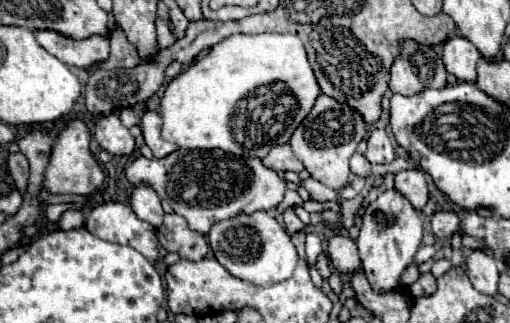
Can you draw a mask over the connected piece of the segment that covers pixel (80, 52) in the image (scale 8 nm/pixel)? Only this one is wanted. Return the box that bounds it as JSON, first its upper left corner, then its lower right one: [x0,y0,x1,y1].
[33,29,109,69]

